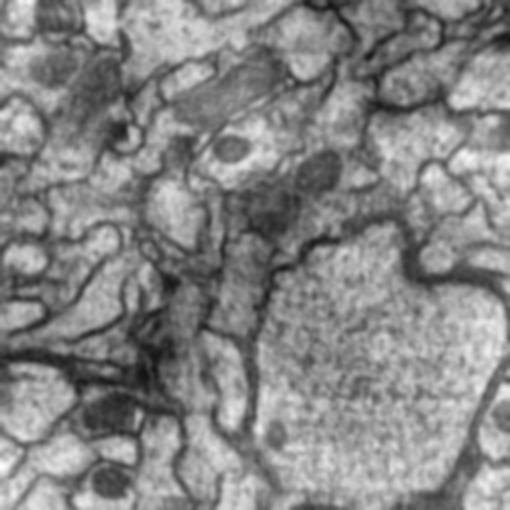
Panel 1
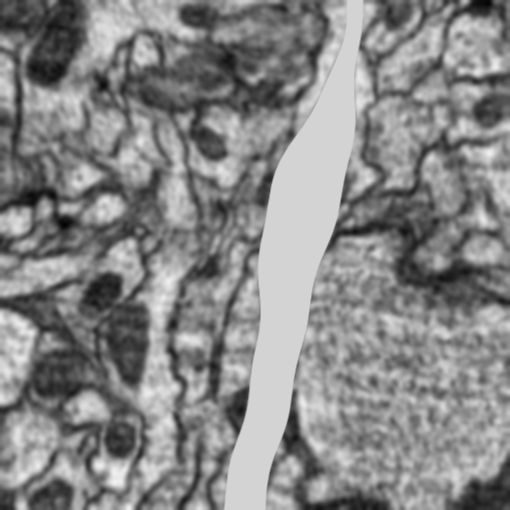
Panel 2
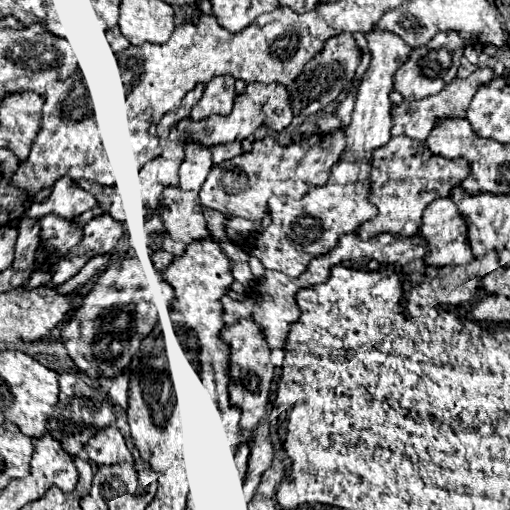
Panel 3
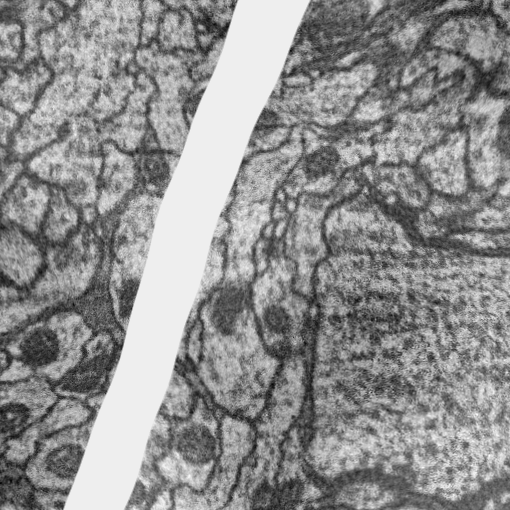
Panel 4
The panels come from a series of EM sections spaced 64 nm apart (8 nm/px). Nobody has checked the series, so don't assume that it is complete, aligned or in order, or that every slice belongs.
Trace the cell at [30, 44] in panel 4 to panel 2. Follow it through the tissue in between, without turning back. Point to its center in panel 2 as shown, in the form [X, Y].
[2, 16]

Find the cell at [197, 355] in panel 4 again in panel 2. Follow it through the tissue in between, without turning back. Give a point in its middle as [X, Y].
[85, 339]

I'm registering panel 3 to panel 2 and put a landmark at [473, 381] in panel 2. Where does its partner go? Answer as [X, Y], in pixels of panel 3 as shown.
[470, 415]

